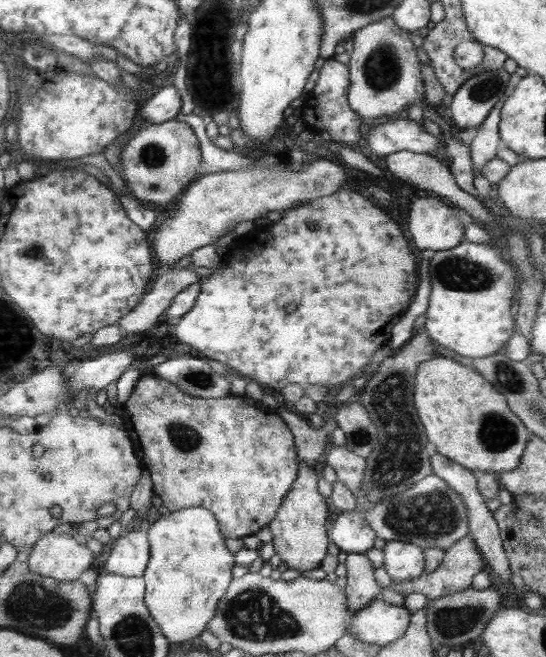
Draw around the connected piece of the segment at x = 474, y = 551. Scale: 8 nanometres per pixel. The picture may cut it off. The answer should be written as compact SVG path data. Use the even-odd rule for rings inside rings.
M468 534L457 540L450 548L445 551L444 558L440 566L430 574L422 574L410 582L393 581L393 588L396 592L406 596L409 592L424 594L426 598L436 599L448 594L462 592L469 589L472 584L472 578L483 570L485 566L484 558L476 546L474 539Z

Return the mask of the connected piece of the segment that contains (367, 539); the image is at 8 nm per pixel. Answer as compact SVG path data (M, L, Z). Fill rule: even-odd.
M357 510L341 513L328 528L327 535L340 551L346 553L366 554L377 539L375 530Z

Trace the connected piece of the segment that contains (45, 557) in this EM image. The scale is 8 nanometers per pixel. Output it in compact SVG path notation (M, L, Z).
M54 532L43 534L29 550L29 569L36 574L55 578L60 582L80 578L82 572L91 567L95 558L95 554L88 547L80 545L74 537L66 534L56 535Z

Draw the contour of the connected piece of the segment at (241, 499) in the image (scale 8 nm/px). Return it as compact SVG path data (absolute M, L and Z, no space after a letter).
M140 374L138 382L127 401L122 404L122 416L125 430L130 435L130 441L134 444L139 462L150 472L153 482L153 492L160 496L163 502L163 510L176 511L191 506L201 506L210 509L218 519L218 526L225 538L243 538L254 535L258 530L267 526L280 508L283 498L291 489L292 483L298 474L297 452L294 445L293 434L287 424L280 418L275 410L262 406L262 401L255 401L248 396L225 396L224 398L200 398L186 394L179 386L164 380L154 374Z

